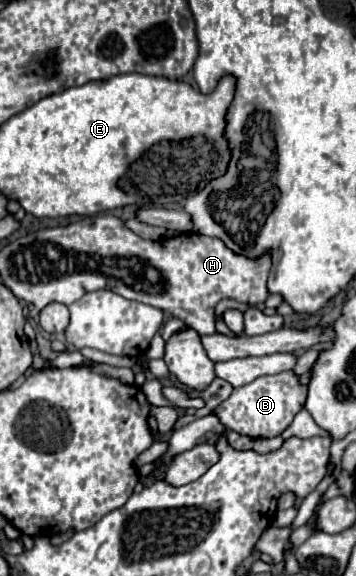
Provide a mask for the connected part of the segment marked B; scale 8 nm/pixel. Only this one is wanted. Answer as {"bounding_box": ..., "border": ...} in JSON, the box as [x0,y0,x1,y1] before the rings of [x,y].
{"bounding_box":[213,370,307,438],"border":[[[291,370],[275,376],[261,376],[251,384],[235,388],[233,394],[213,410],[213,414],[229,430],[247,434],[251,438],[259,438],[259,436],[271,438],[271,436],[279,436],[291,424],[293,416],[303,408],[305,392],[307,388],[299,384],[299,378]]]}

